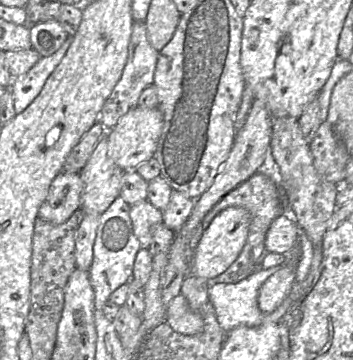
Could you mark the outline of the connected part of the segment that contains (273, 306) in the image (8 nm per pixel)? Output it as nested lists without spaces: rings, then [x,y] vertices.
[[[283,267],[271,275],[262,285],[258,296],[258,307],[264,314],[274,312],[291,293],[296,281],[294,267]]]

